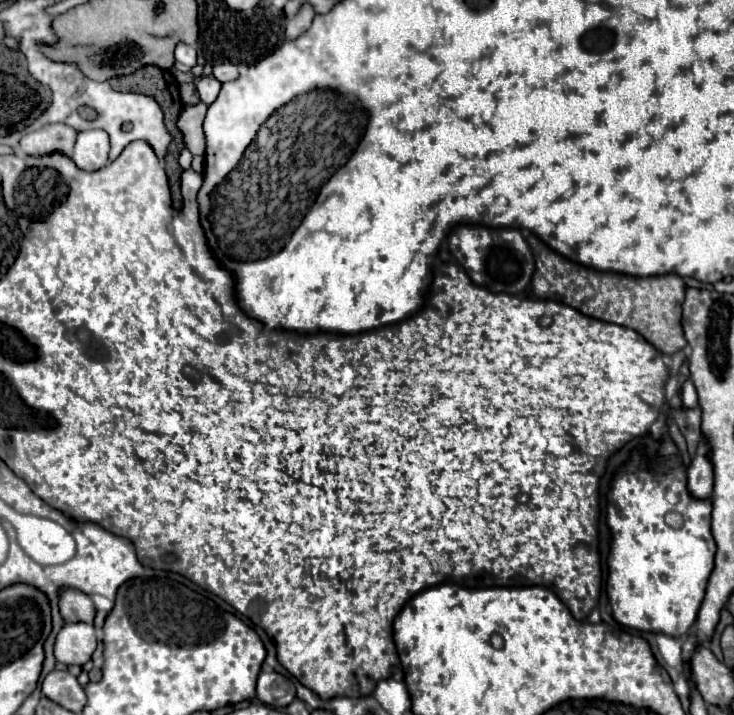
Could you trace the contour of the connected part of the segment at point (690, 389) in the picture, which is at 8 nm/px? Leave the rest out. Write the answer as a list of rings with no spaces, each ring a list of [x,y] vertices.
[[[684,382],[684,392],[682,392],[682,400],[686,408],[696,408],[698,406],[698,396],[696,396],[696,388],[692,386],[692,382]]]

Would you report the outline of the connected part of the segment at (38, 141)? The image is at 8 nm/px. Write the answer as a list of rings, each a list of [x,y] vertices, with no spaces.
[[[50,124],[20,140],[20,148],[28,156],[50,156],[50,152],[62,152],[72,156],[76,132],[64,124]]]

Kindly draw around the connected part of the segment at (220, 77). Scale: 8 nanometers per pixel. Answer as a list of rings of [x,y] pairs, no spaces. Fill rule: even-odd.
[[[220,64],[220,66],[214,66],[214,78],[221,83],[234,80],[238,76],[238,68],[232,66],[232,64]]]

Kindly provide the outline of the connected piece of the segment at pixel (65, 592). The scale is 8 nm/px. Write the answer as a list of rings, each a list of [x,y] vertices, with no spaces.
[[[60,588],[58,592],[58,606],[64,622],[88,622],[94,620],[94,606],[92,600],[74,588]]]

